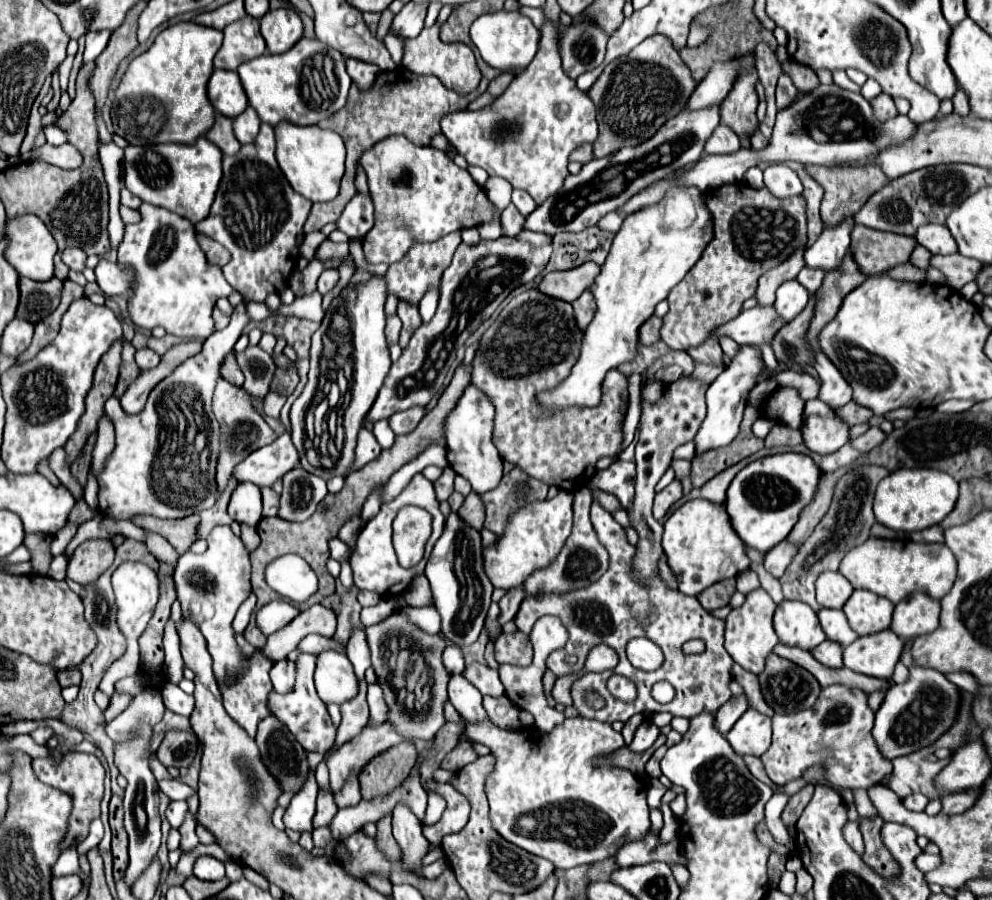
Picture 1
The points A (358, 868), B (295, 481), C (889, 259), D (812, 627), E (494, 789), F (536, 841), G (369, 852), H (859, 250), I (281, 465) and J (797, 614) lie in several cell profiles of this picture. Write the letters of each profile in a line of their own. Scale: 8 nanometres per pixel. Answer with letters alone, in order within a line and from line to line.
A G
B
C H
D J
E F
I

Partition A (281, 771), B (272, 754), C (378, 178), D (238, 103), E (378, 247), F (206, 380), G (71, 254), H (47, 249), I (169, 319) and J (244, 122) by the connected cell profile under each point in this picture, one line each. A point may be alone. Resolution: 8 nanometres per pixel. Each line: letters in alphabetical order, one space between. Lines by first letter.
A B
C E
D
F
G
H
I
J

